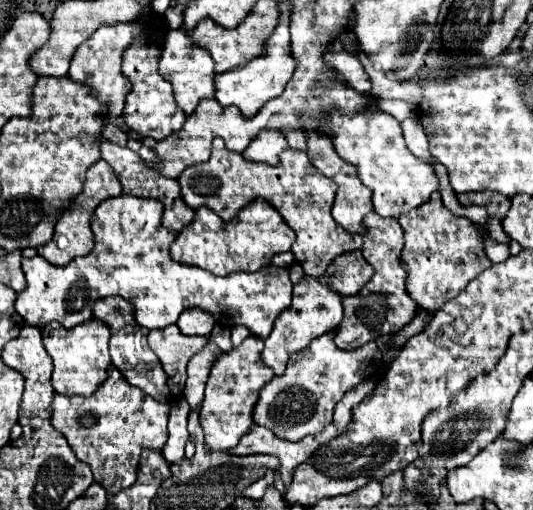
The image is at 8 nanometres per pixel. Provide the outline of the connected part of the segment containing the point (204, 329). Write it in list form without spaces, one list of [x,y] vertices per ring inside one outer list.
[[[188,309],[188,313],[182,313],[176,321],[184,335],[210,335],[214,323],[216,321],[212,321],[212,315],[202,309]]]

